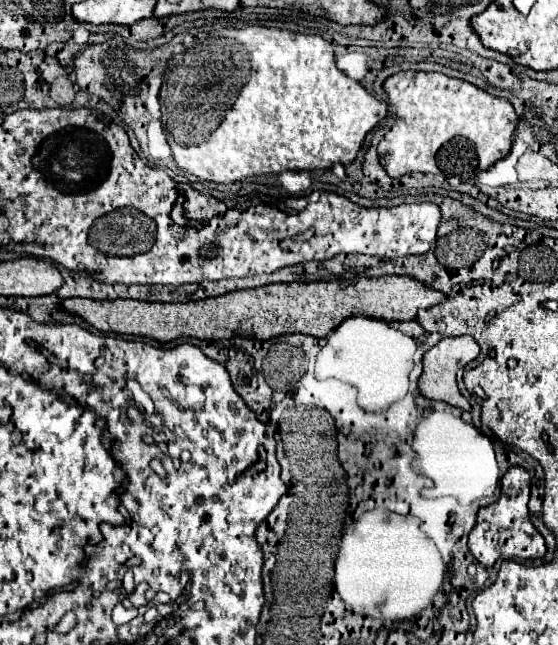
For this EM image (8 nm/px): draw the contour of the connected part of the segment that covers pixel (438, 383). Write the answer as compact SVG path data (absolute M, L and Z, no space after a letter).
M445 336L445 338L441 338L441 342L437 346L433 346L429 352L425 352L425 356L423 356L423 374L419 378L419 392L429 400L441 400L441 402L447 402L451 406L457 406L457 408L469 412L471 406L461 396L457 382L455 382L455 376L457 376L459 364L469 364L477 356L479 356L479 344L475 342L475 338L471 338L471 336Z

